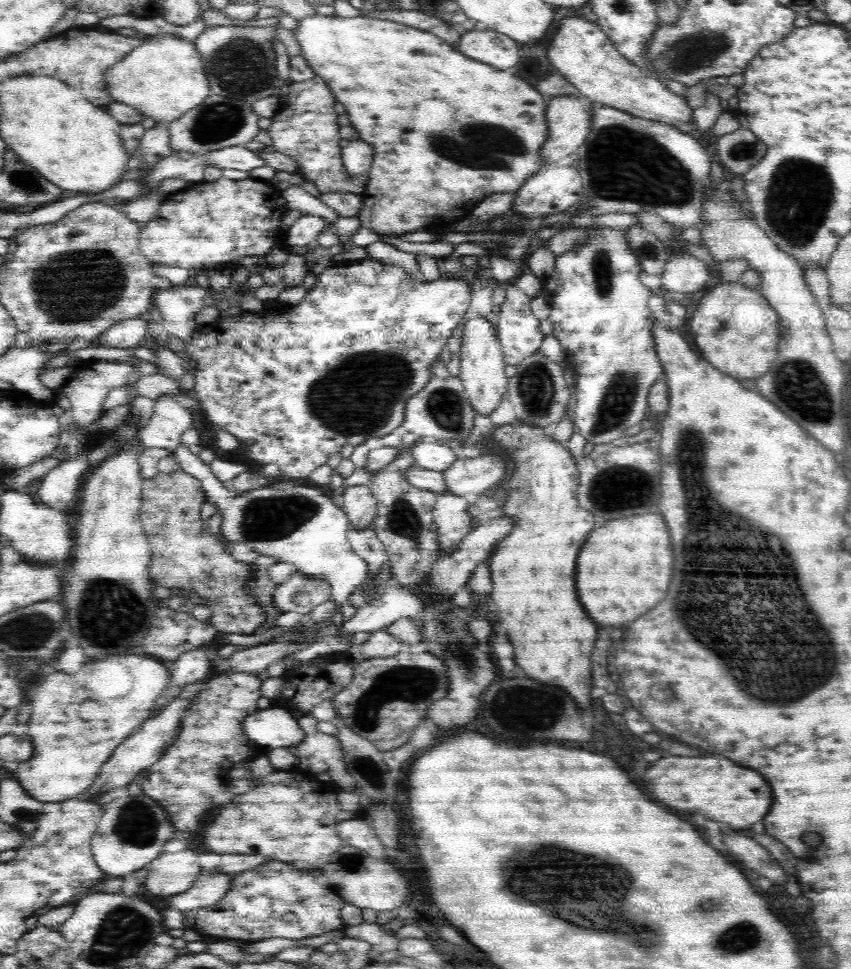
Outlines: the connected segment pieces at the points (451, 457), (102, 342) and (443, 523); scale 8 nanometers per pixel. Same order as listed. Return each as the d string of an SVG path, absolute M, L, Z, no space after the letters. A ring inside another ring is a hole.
M418 440L409 448L409 455L416 465L426 470L442 472L452 466L459 457L452 451L450 445L438 443L434 440Z
M145 315L128 318L128 321L120 322L105 330L97 337L92 346L106 346L106 348L136 347L148 338L149 322Z
M446 492L438 494L432 515L436 524L442 556L448 556L467 537L475 517L469 514L466 496L456 496Z

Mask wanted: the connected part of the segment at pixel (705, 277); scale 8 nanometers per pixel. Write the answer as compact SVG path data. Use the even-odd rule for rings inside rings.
M671 253L669 262L666 264L664 273L660 276L664 289L674 292L684 298L689 293L696 293L704 288L708 280L711 280L707 265L694 256Z

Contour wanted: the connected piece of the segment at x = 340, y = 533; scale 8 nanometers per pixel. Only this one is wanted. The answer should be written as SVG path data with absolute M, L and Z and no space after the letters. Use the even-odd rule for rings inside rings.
M180 444L174 457L184 472L200 479L205 502L213 504L215 512L222 514L220 536L226 543L246 542L248 548L260 556L270 556L275 562L289 562L295 572L327 582L336 608L342 608L350 594L363 583L368 572L367 562L348 543L347 514L338 500L328 497L325 489L312 484L286 482L282 486L270 484L240 492L226 488L212 469L201 461L197 450Z

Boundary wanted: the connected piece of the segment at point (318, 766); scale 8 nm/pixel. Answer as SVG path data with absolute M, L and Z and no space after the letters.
M311 712L300 714L297 721L305 736L302 742L293 747L298 757L296 767L313 773L314 776L318 773L330 775L338 789L344 791L357 789L356 780L342 762L342 749L336 736L318 732L319 722Z

